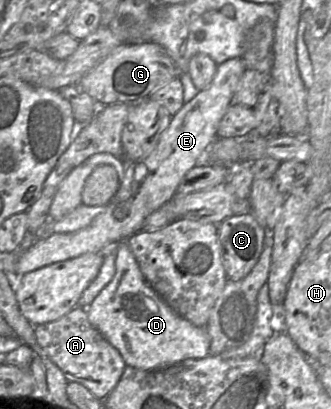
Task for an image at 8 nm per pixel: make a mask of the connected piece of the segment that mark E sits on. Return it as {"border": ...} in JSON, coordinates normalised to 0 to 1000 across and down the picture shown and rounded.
{"border":[[[728,139],[689,144],[656,161],[656,174],[637,205],[604,220],[601,227],[520,284],[517,298],[486,328],[471,362],[432,391],[372,394],[378,433],[363,457],[317,504],[317,516],[293,526],[260,555],[211,570],[151,570],[136,579],[118,579],[82,611],[69,614],[48,641],[48,672],[54,677],[112,660],[166,641],[218,633],[257,619],[311,619],[347,601],[363,589],[381,589],[396,575],[423,565],[438,535],[465,516],[483,511],[532,474],[535,460],[559,425],[598,396],[616,394],[625,362],[659,337],[662,301],[689,262],[707,249],[707,230],[743,166]]]}

